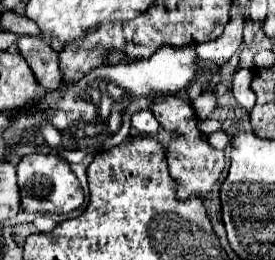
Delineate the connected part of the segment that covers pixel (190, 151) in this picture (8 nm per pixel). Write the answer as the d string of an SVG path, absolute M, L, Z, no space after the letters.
M163 95L159 99L149 101L151 113L157 117L161 127L173 135L169 147L167 147L167 163L169 163L169 173L173 175L177 183L177 197L179 199L189 199L189 195L197 195L205 199L205 195L211 193L215 181L219 181L223 167L225 167L225 155L223 151L213 149L207 143L207 135L203 135L197 129L197 115L185 97L179 95Z

